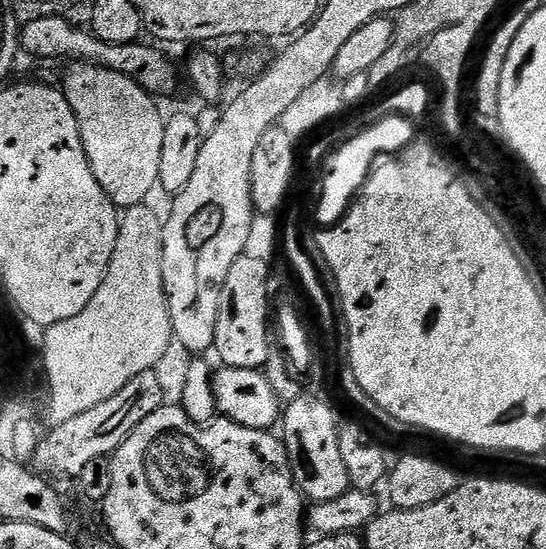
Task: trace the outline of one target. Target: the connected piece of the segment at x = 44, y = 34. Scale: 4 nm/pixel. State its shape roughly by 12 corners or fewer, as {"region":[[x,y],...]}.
{"region":[[64,18],[23,23],[36,58],[68,58],[130,76],[153,96],[176,86],[164,54],[110,44]]}

